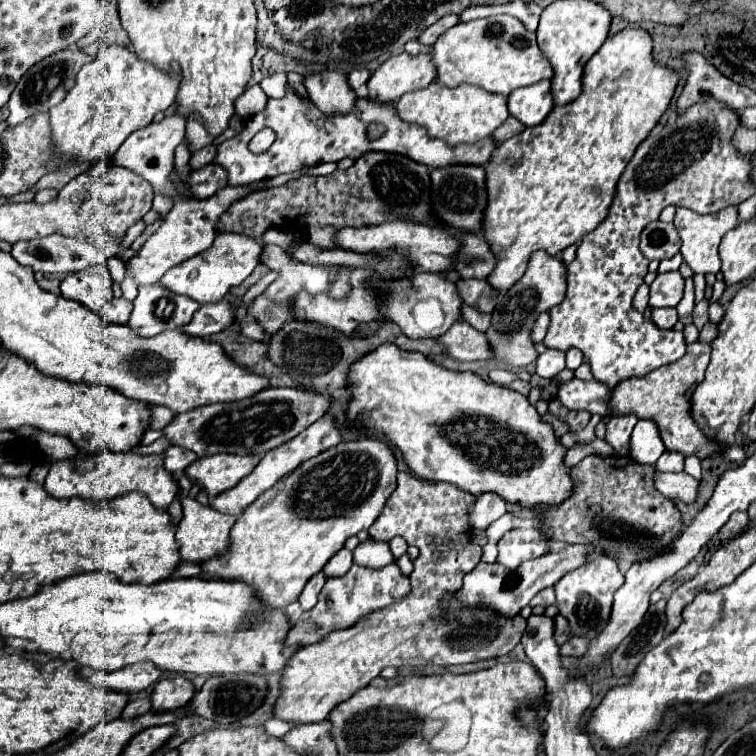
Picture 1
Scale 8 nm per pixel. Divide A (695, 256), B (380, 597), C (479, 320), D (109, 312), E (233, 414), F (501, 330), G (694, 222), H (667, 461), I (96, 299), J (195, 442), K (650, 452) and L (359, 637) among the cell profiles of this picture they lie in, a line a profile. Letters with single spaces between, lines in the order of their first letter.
A G
B
C
D
E J
F
H
I
K
L

